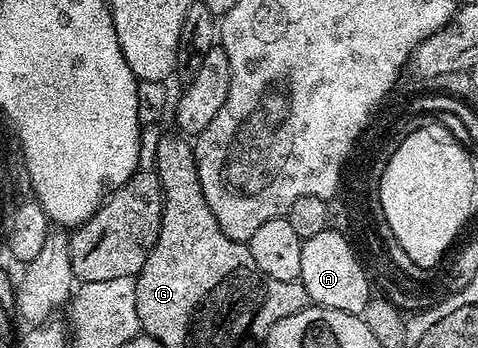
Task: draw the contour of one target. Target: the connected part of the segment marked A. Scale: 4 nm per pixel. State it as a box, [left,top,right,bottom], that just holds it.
[299,228,370,314]

